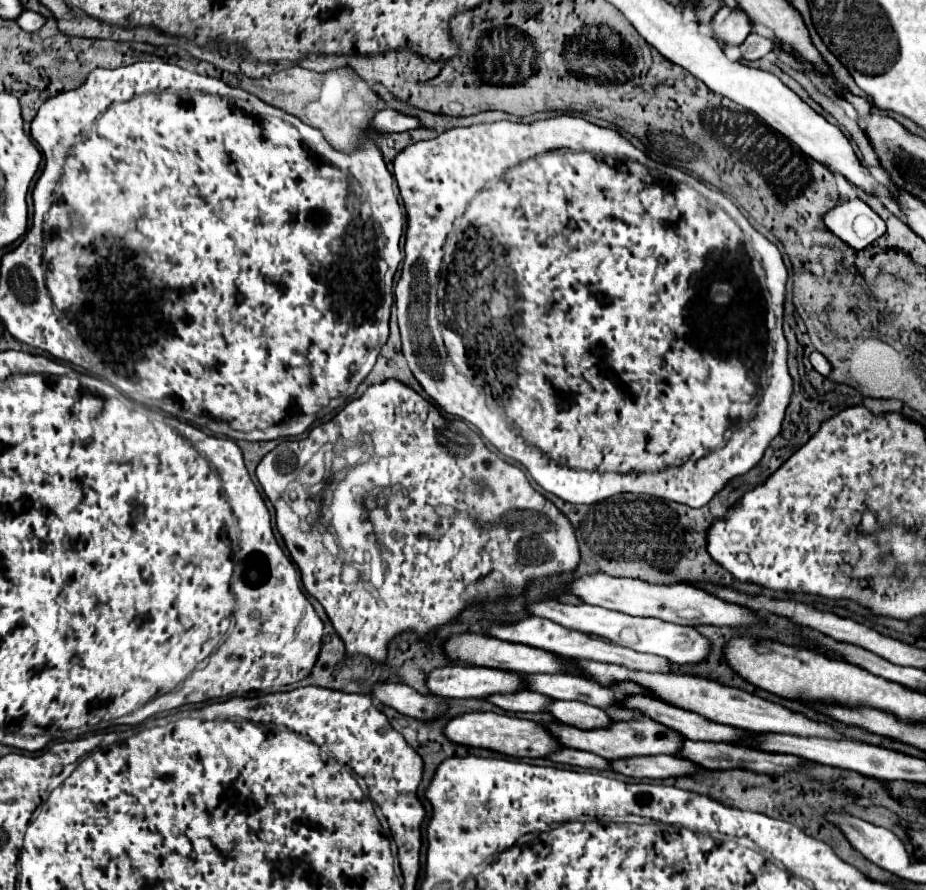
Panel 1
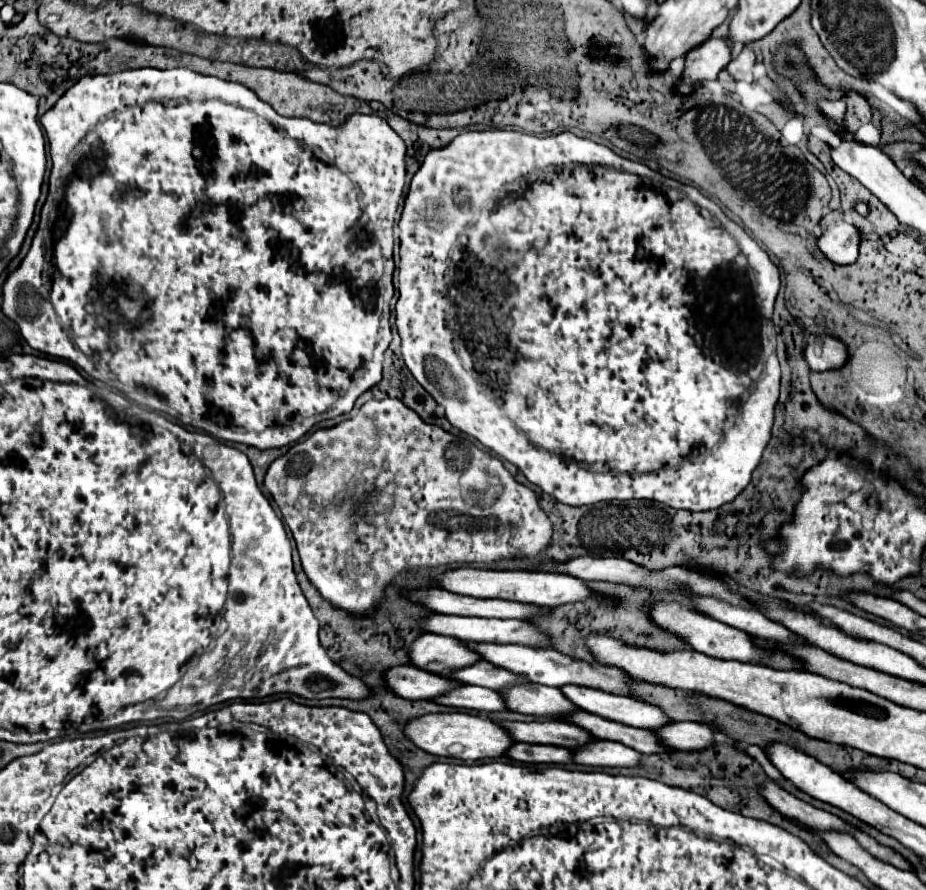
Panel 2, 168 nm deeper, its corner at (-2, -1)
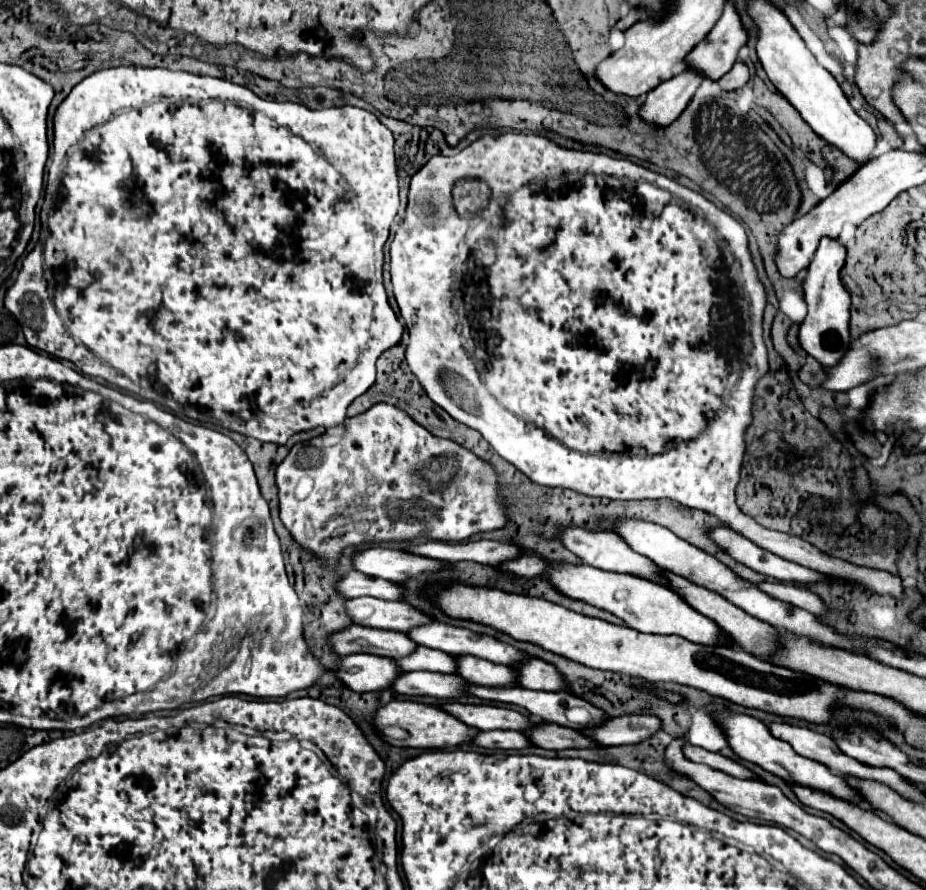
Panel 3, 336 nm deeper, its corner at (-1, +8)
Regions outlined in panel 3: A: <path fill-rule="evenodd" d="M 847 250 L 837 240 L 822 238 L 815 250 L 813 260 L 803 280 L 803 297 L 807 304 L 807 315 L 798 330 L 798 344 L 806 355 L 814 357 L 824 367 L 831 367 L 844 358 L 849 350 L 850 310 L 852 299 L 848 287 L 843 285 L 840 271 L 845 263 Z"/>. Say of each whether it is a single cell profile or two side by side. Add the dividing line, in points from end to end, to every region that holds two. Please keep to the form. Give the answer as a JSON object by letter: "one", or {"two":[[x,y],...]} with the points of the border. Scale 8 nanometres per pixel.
{"A":"one"}

